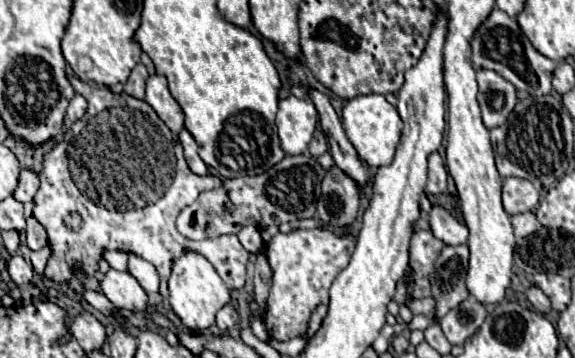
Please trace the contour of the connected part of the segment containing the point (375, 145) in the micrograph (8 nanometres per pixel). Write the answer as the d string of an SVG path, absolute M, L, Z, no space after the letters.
M368 94L360 98L352 98L346 102L342 110L342 126L346 130L348 140L356 148L358 156L372 168L388 166L394 158L396 142L400 140L400 116L396 112L396 106L392 106L382 94Z

